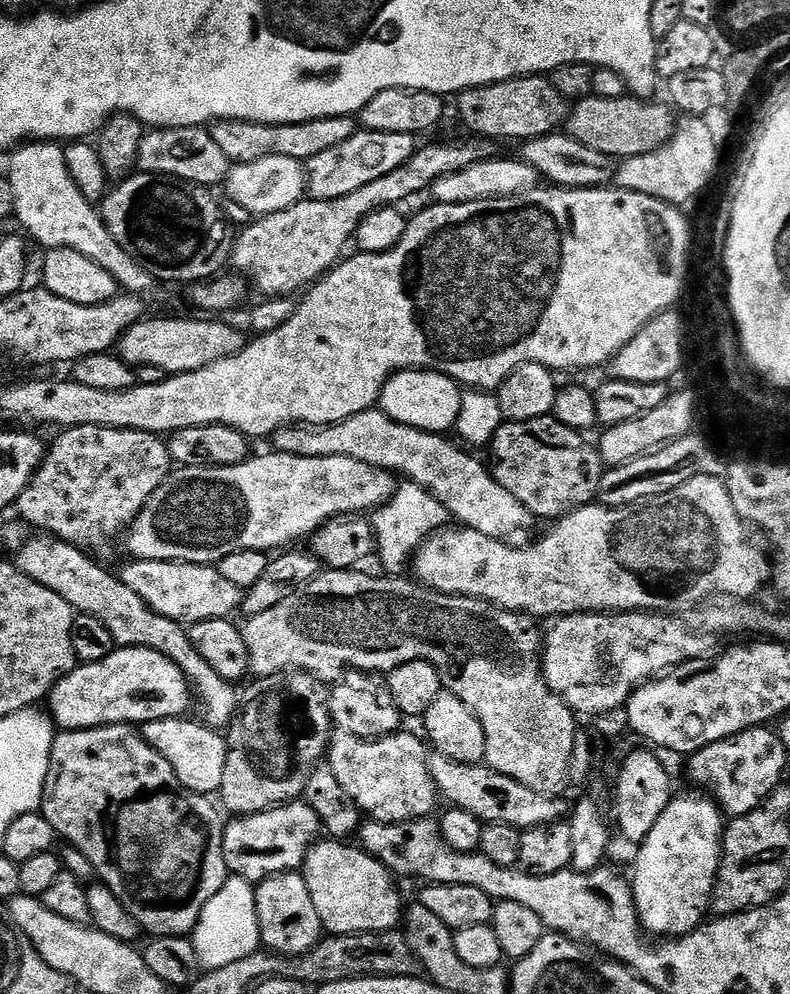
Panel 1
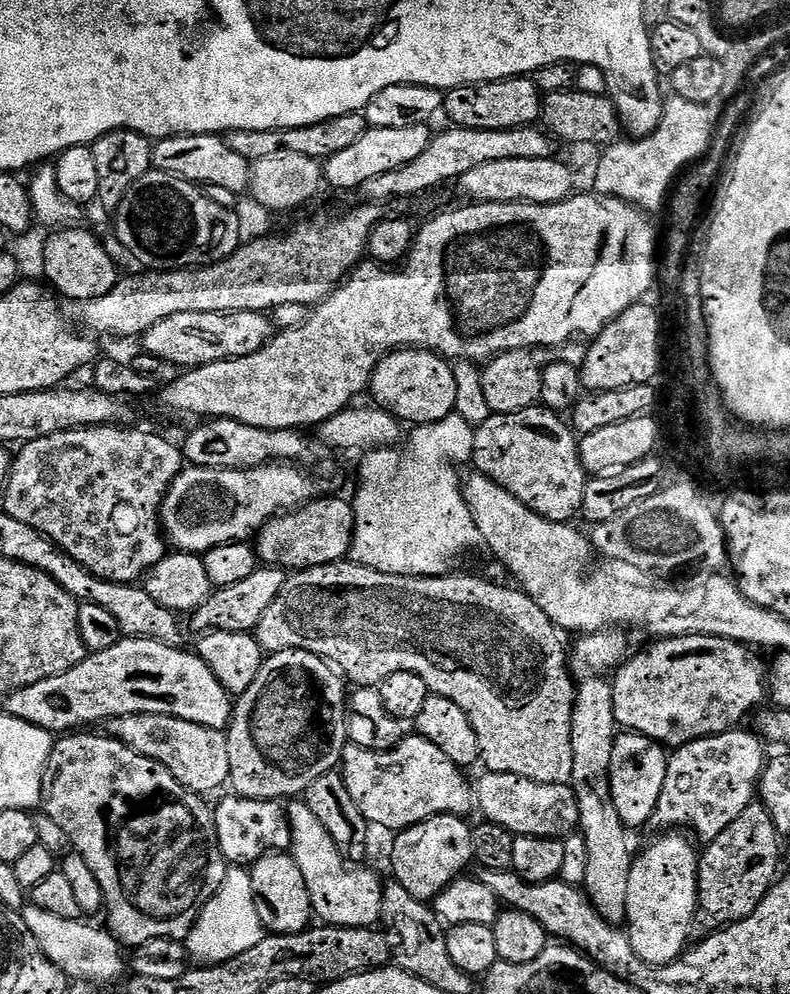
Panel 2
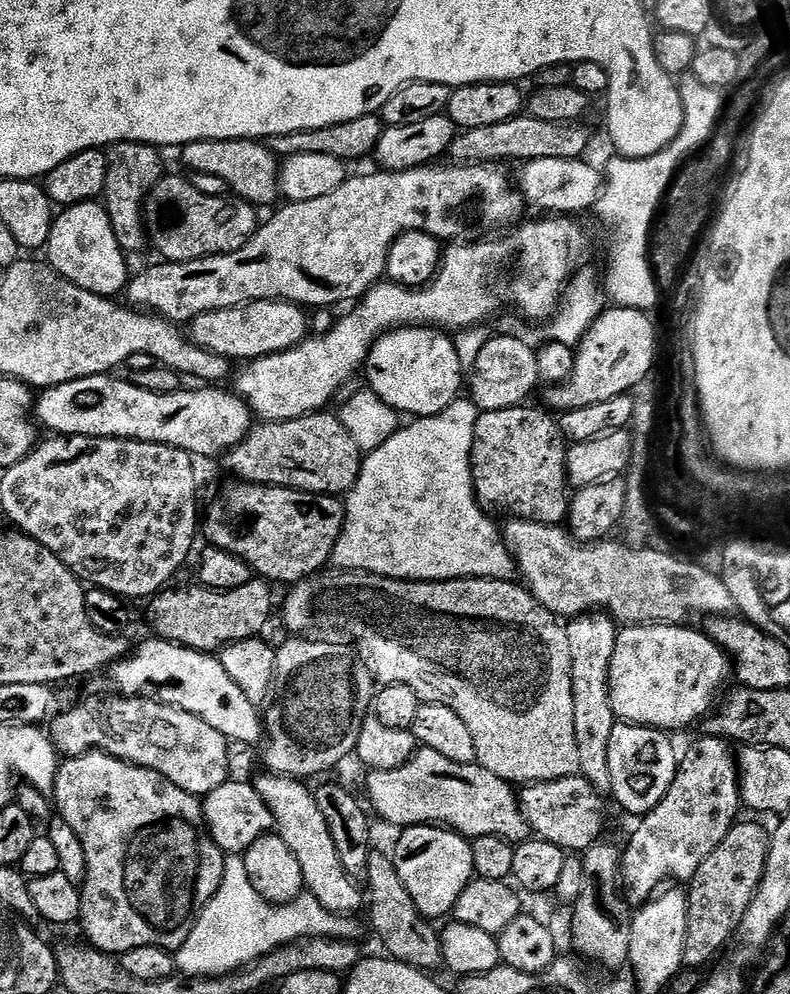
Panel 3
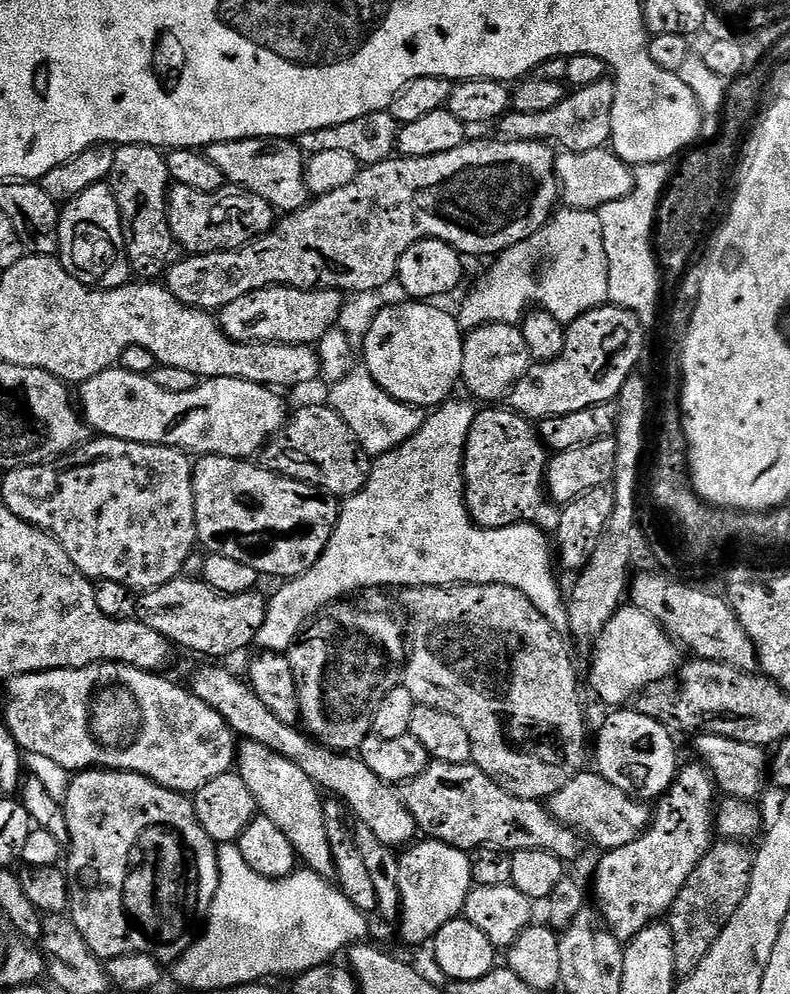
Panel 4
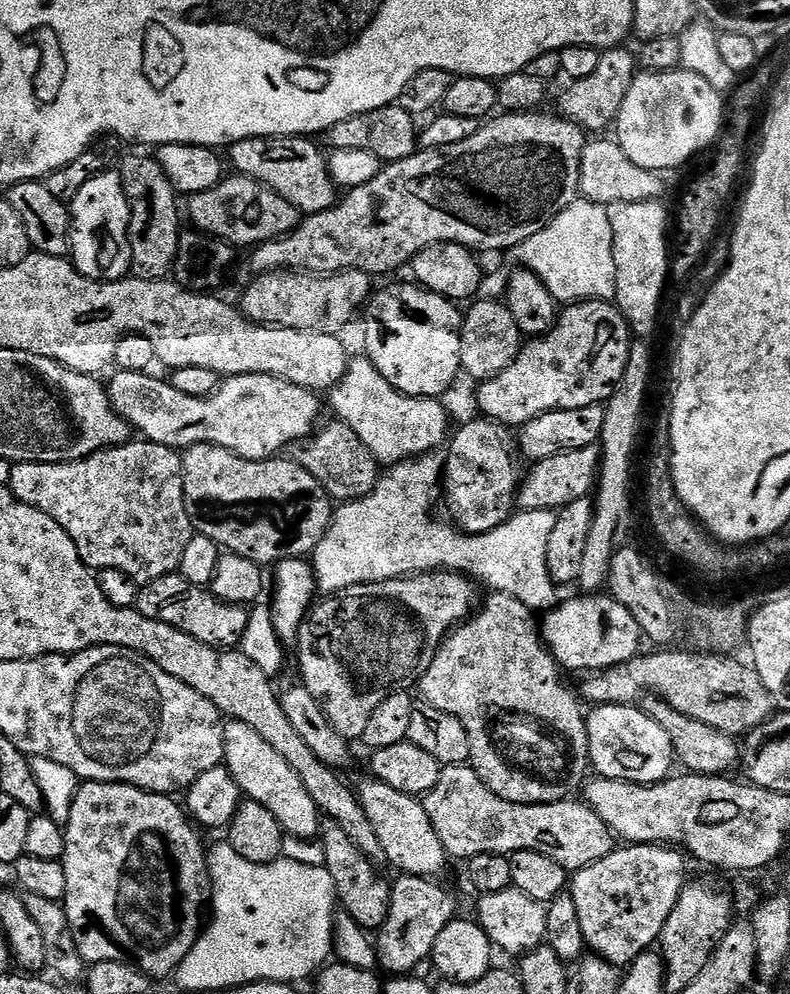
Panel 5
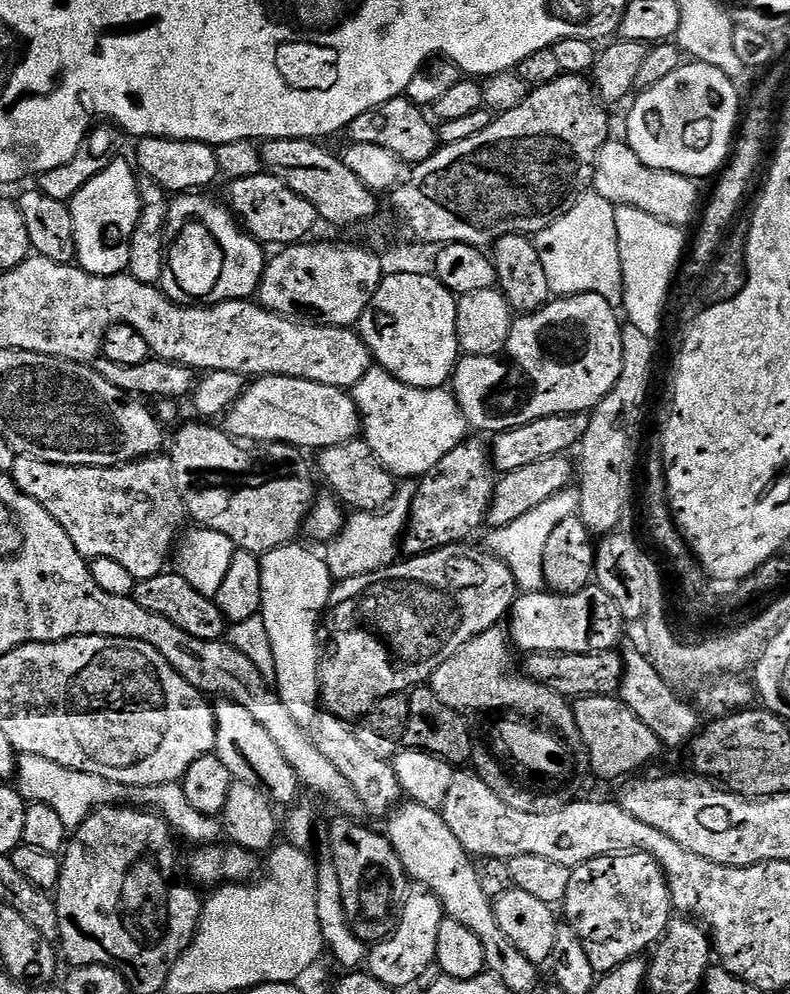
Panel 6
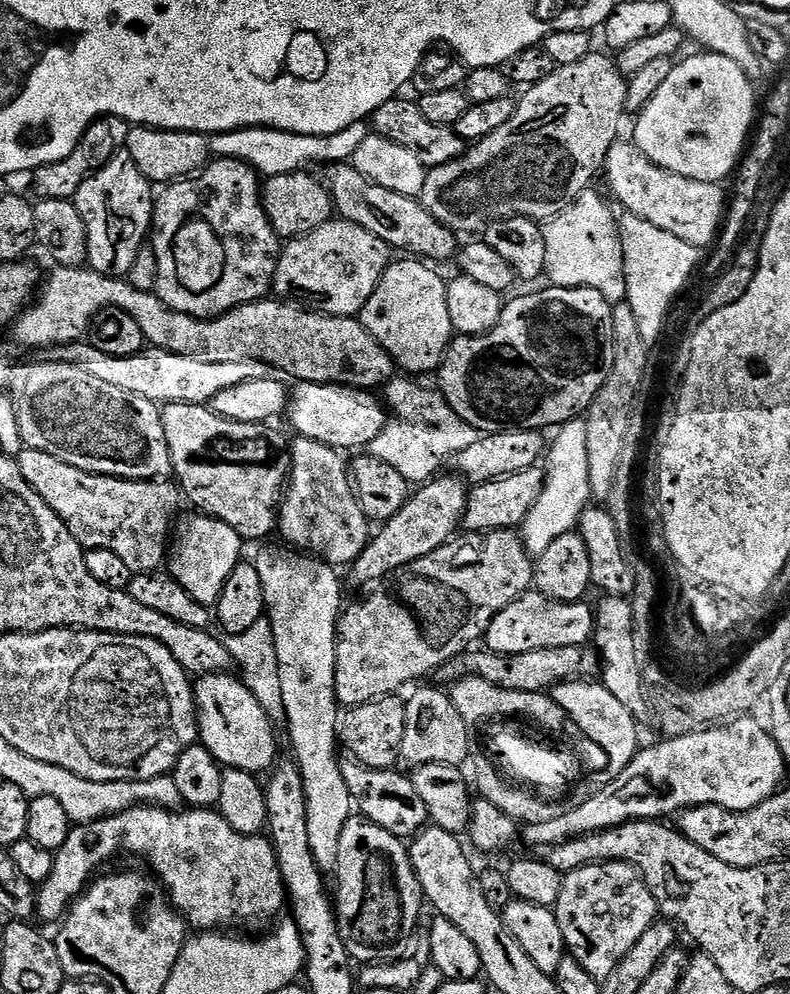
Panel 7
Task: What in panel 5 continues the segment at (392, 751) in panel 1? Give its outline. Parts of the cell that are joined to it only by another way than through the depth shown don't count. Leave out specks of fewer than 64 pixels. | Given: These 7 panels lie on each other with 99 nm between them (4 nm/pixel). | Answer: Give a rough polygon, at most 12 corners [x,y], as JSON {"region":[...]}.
{"region":[[468,764],[422,803],[460,862],[534,850],[575,874],[618,847],[588,803],[515,805]]}

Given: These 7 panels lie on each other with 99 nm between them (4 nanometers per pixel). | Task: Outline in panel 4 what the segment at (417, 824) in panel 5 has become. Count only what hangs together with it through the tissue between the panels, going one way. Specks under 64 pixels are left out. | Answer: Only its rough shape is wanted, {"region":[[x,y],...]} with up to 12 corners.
{"region":[[200,668],[190,690],[237,737],[282,754],[378,842],[417,839],[414,814],[359,755],[274,718],[241,677]]}

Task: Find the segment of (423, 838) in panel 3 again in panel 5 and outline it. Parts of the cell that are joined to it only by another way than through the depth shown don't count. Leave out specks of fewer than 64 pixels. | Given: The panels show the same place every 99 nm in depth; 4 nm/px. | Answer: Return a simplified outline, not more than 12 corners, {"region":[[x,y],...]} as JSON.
{"region":[[400,874],[375,937],[377,965],[404,978],[457,919],[435,879]]}

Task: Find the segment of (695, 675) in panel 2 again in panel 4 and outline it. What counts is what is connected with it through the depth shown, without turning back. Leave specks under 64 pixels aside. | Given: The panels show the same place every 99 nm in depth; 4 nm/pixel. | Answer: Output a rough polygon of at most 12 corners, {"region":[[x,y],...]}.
{"region":[[622,606],[594,641],[588,680],[624,706],[681,667],[646,610]]}

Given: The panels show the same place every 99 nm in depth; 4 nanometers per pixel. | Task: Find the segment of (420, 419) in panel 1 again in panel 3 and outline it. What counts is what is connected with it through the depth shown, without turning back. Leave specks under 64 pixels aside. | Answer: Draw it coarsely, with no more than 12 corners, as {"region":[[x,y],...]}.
{"region":[[393,328],[368,351],[367,387],[408,418],[461,395],[455,339]]}

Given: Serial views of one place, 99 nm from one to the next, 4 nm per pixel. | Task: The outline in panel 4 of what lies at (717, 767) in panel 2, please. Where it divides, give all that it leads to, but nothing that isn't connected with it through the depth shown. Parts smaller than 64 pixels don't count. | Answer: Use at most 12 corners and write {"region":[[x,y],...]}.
{"region":[[683,765],[648,829],[605,851],[595,907],[621,942],[671,913],[714,843],[716,781]]}

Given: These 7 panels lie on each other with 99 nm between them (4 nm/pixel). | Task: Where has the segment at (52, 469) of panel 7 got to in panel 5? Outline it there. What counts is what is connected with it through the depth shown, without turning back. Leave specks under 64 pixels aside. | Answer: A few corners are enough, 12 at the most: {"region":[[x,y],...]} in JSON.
{"region":[[136,438],[7,487],[141,586],[194,535],[177,449]]}

